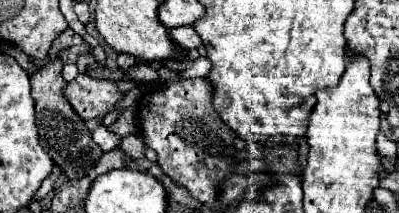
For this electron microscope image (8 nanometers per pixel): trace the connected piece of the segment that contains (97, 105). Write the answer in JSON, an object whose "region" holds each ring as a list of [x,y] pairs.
{"region":[[[78,75],[70,81],[64,95],[82,119],[98,119],[116,109],[116,103],[122,99],[114,81],[94,79],[88,75]]]}

